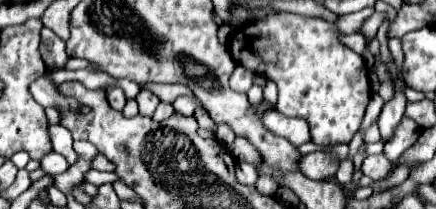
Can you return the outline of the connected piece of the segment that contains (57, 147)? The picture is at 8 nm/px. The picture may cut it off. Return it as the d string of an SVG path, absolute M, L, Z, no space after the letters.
M50 126L48 130L50 130L50 140L52 140L52 146L54 146L54 152L62 154L68 160L68 164L74 164L78 154L72 148L70 132L64 126Z

